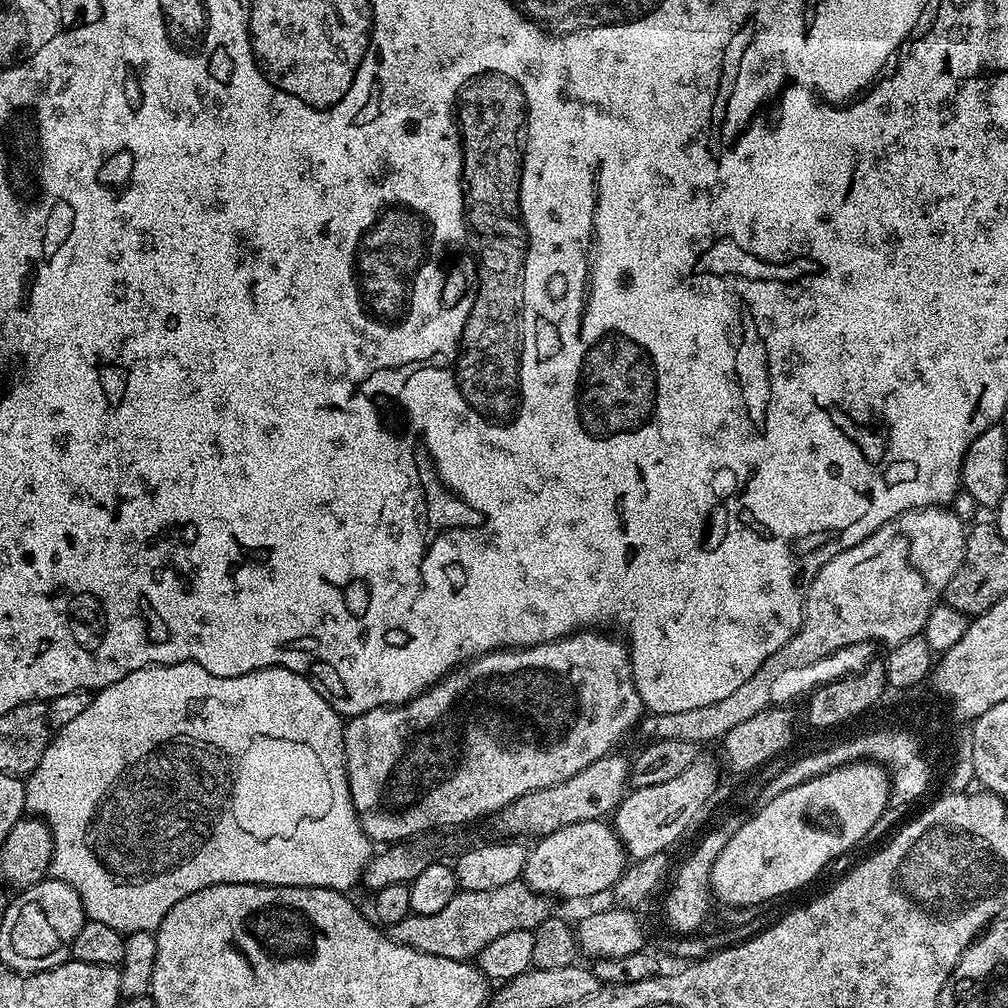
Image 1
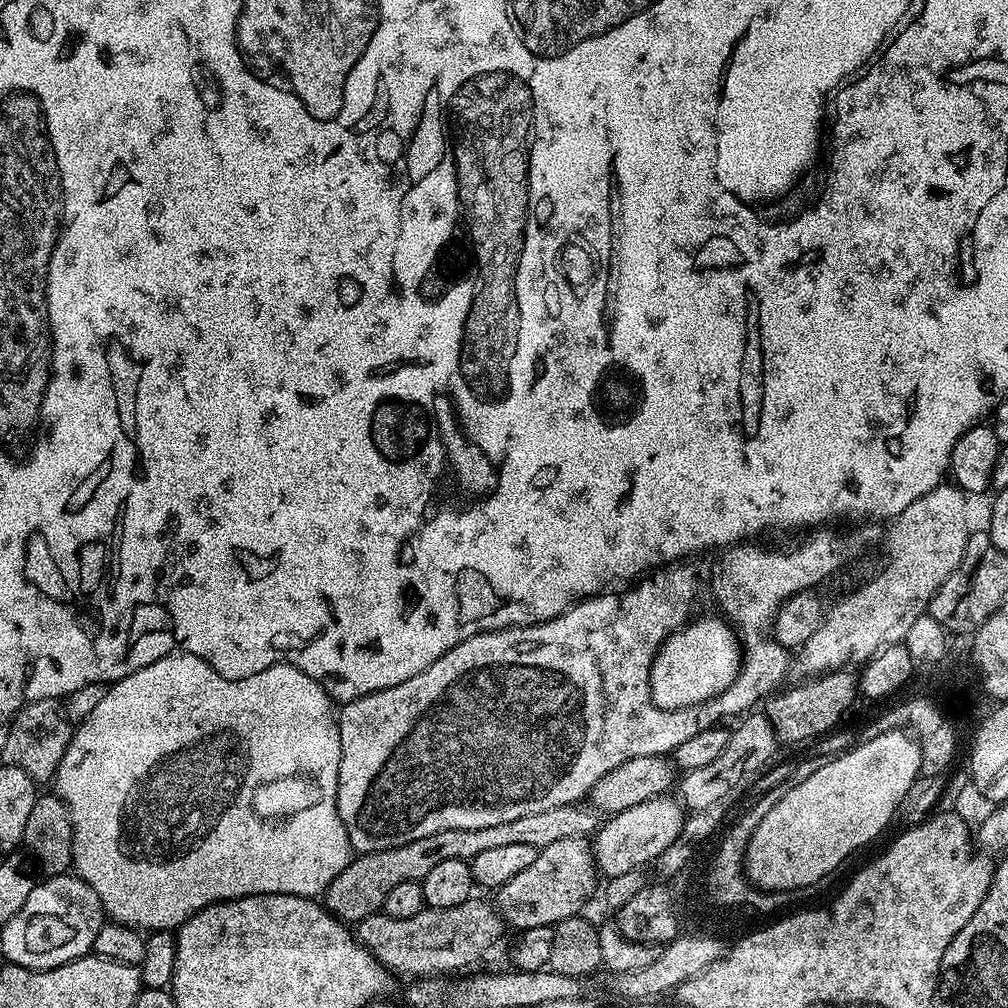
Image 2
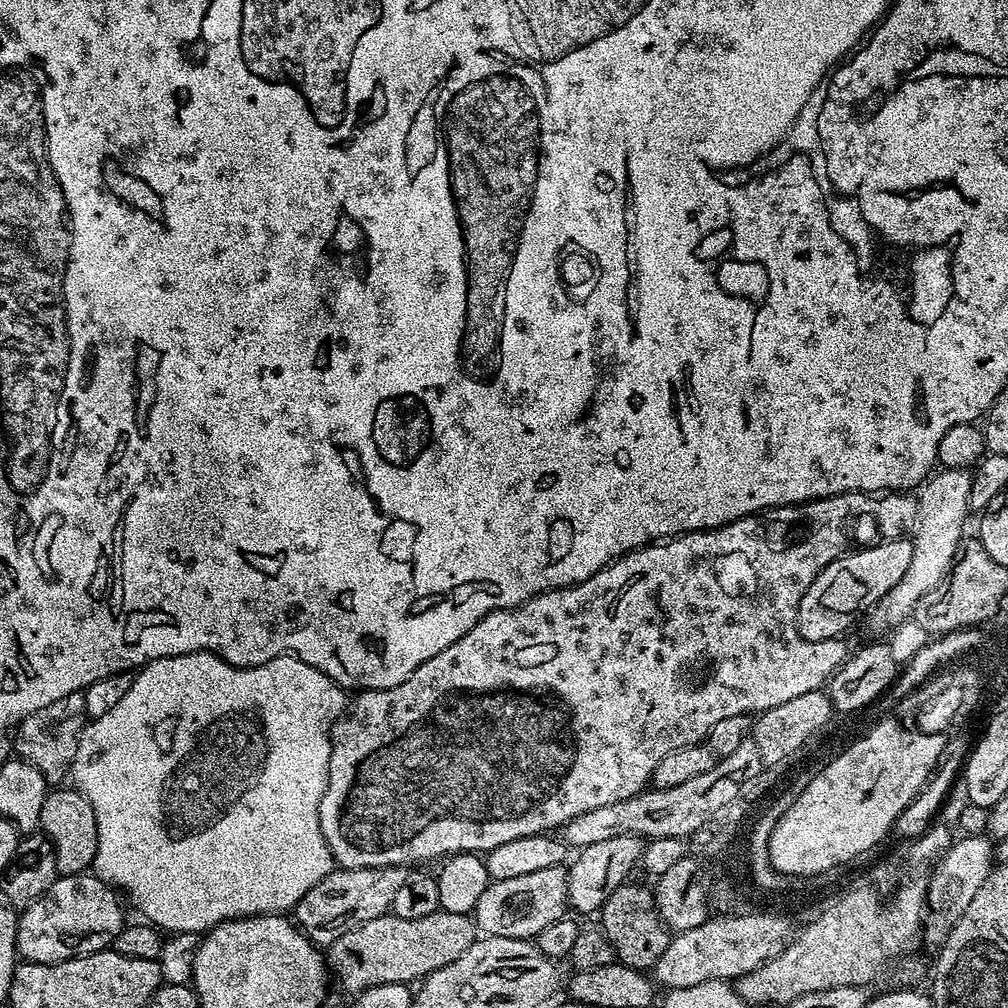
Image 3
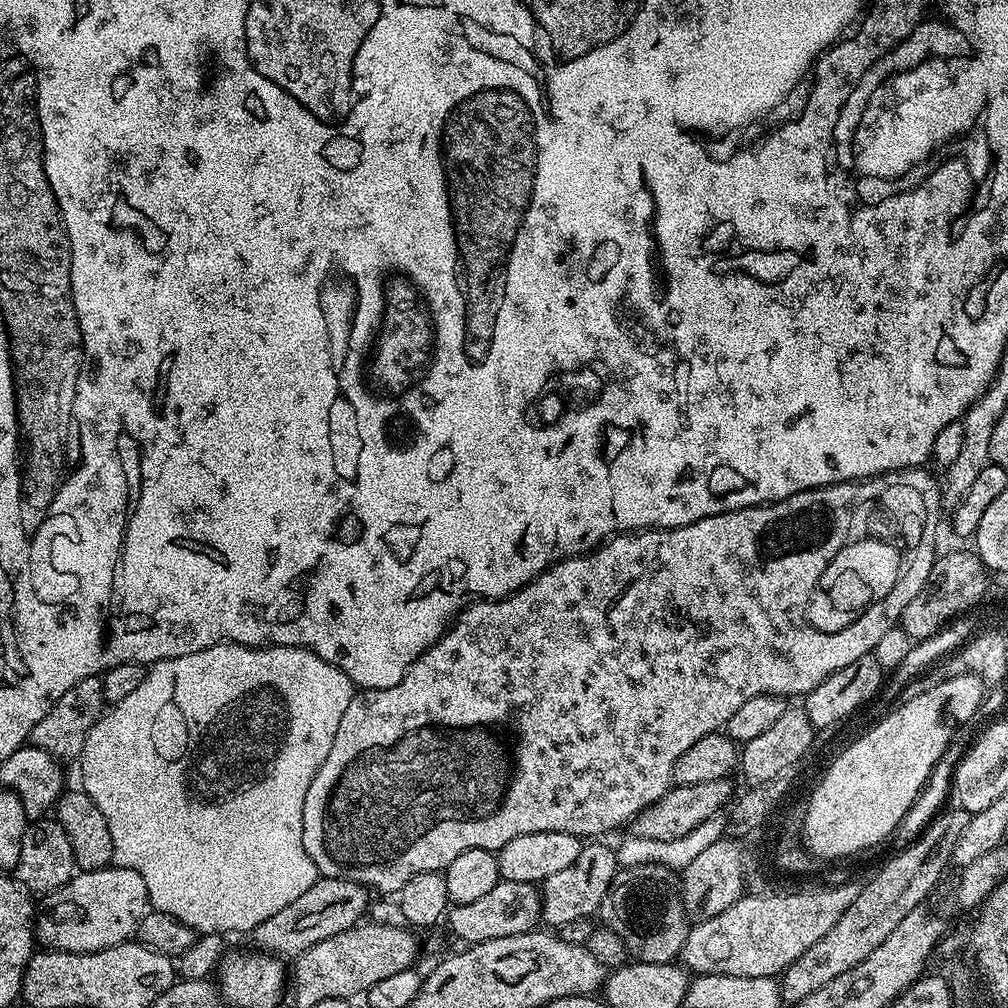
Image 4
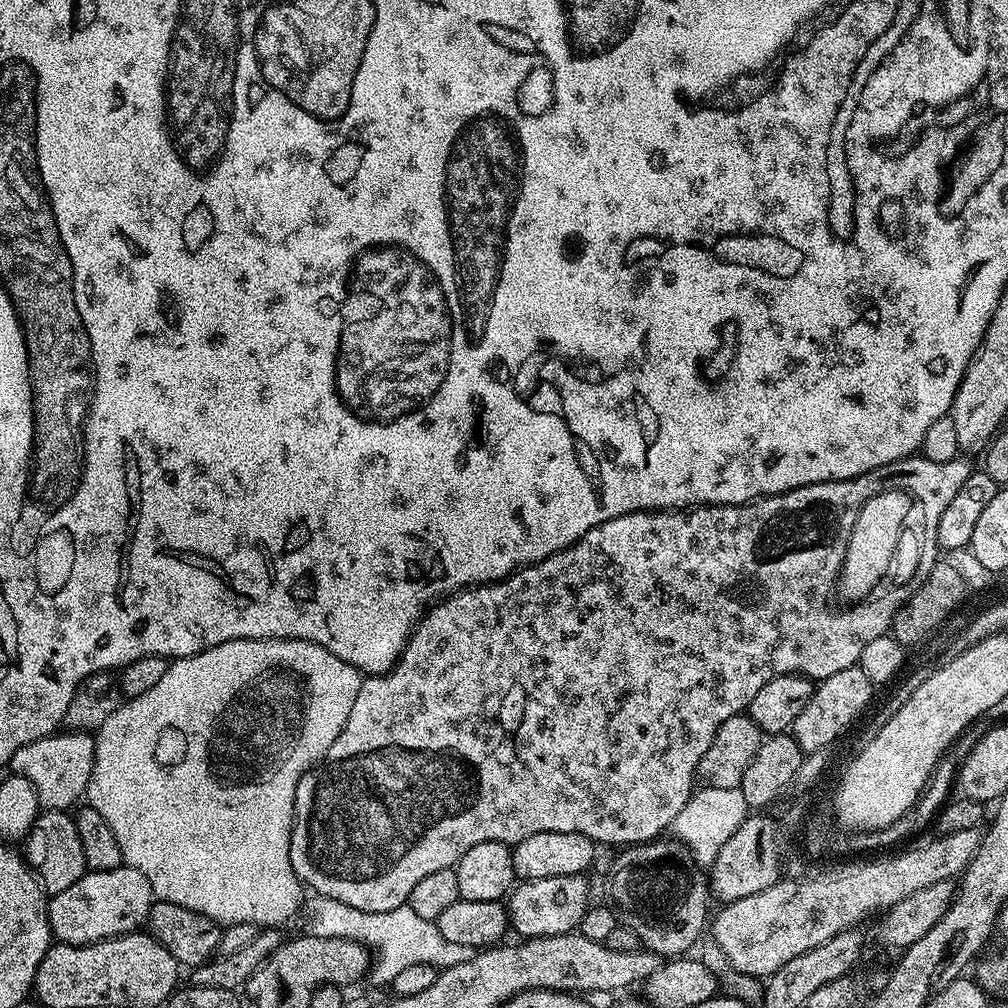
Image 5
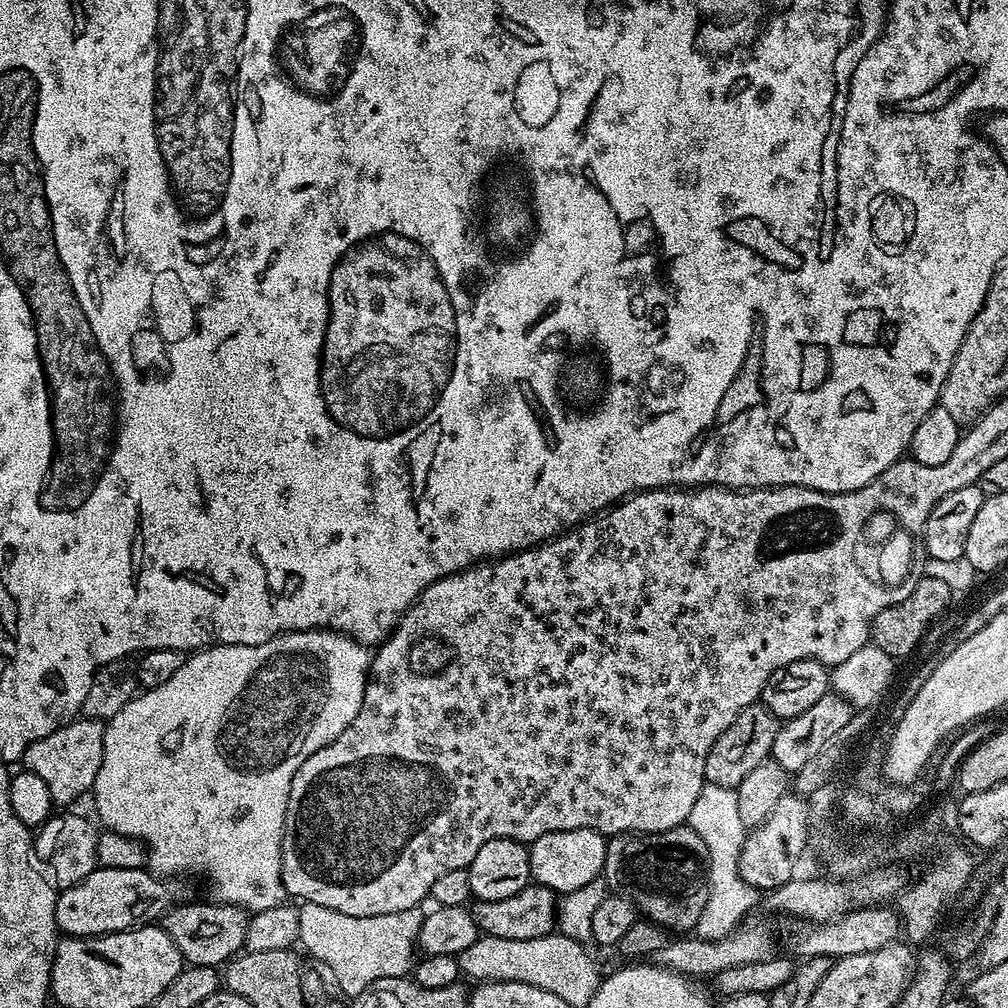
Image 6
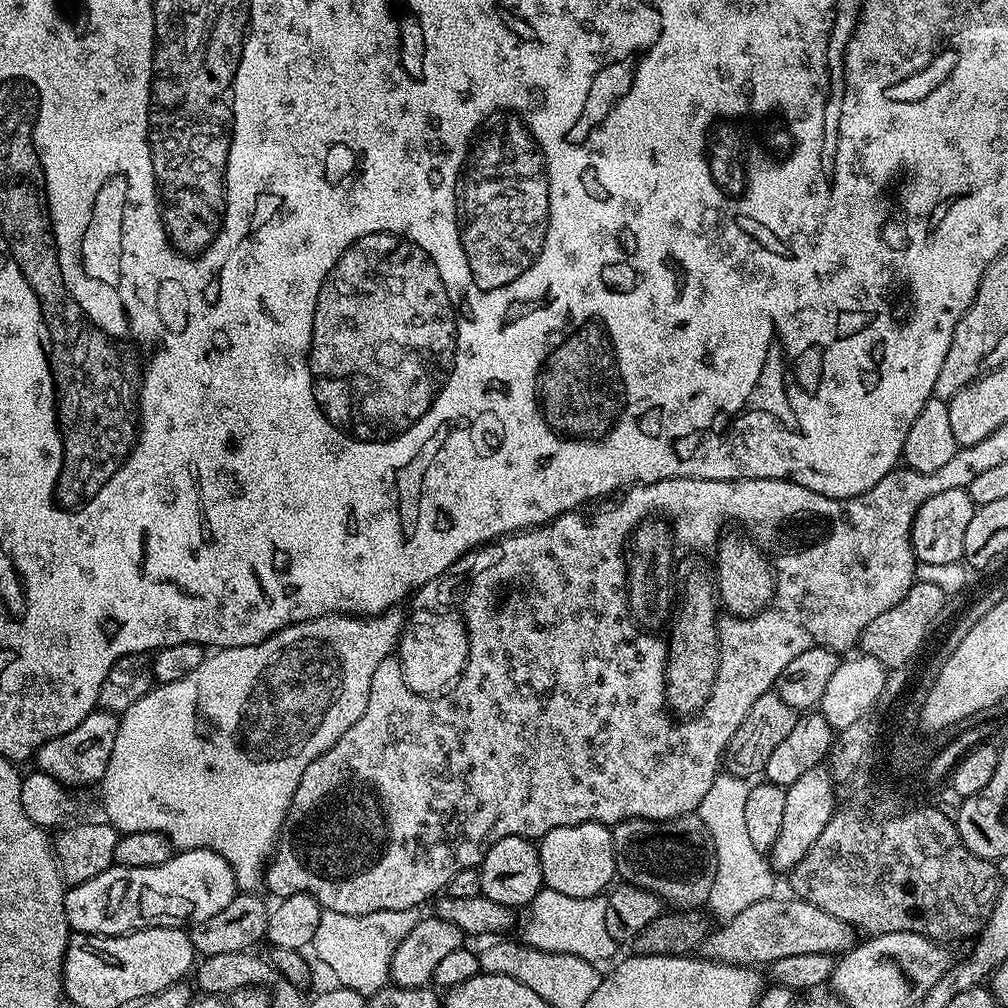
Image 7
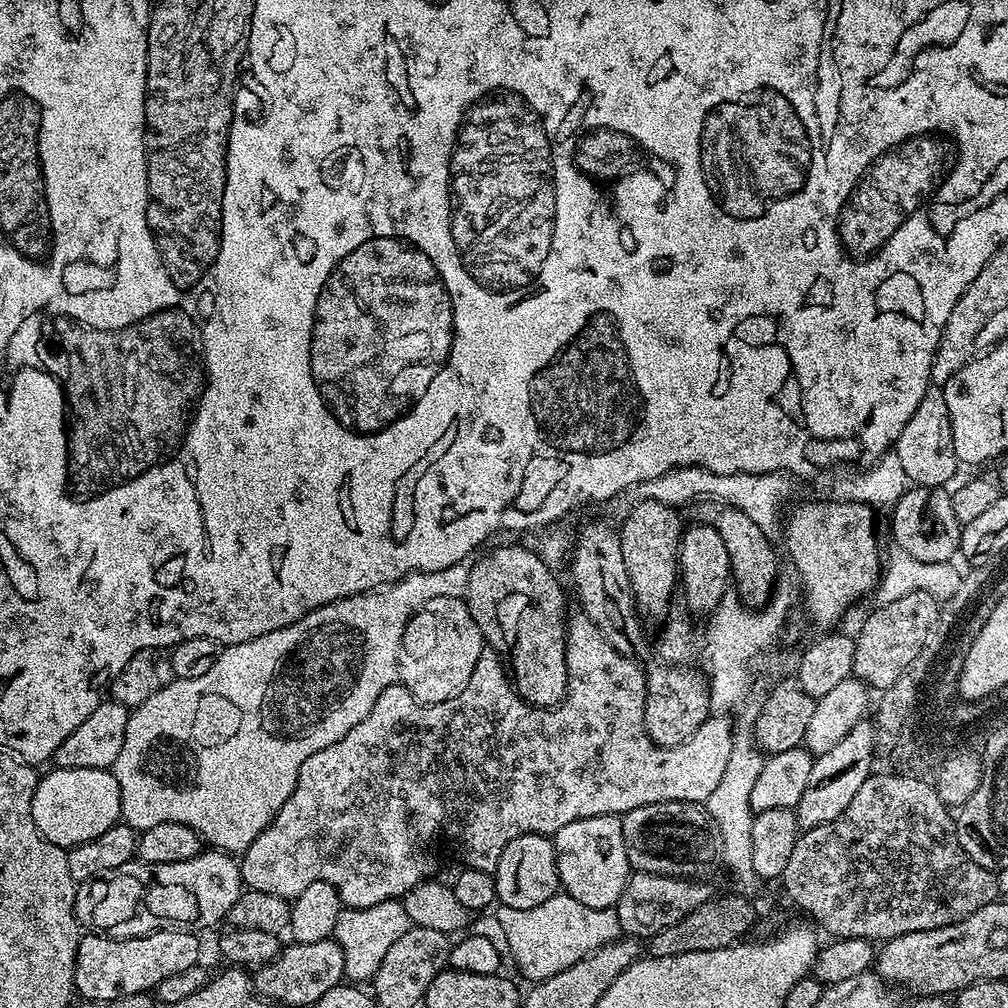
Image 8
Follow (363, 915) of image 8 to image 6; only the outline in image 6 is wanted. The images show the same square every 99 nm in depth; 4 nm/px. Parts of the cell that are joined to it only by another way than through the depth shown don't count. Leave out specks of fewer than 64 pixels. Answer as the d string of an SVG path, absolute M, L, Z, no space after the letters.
M301 903L297 912L299 945L326 964L339 988L346 993L343 995L357 996L380 978L405 977L411 971L425 918L421 907L393 914L356 916L342 914L318 903Z

